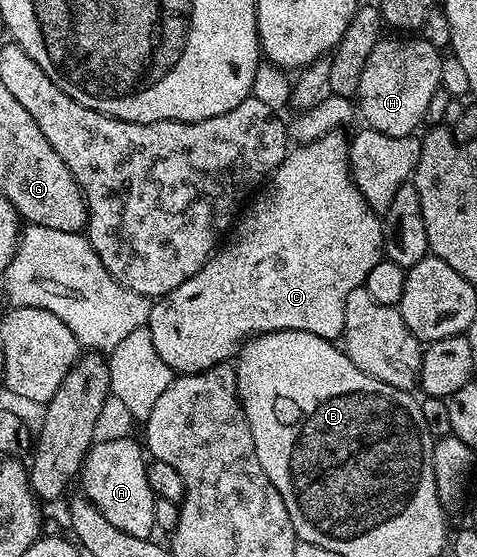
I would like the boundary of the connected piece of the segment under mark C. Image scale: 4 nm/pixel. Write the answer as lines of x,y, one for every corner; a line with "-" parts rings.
331,131
312,142
291,148
280,163
280,167
265,182
264,188
249,202
249,205
245,212
237,218
236,224
229,234
230,242
228,242
228,237
221,248
210,254
204,267
200,267
200,271
196,271
196,275
192,275
192,279
184,279
184,283
180,283
180,287
176,287
165,297
157,298
150,306
148,328
152,335
152,347
156,347
160,359
164,359
164,363
168,363
168,367
174,370
175,374
199,373
205,369
211,369
214,365
223,364
227,360
226,353
237,354
245,342
257,337
260,333
308,331
312,335
320,335
325,341
341,338
344,331
344,307
348,303
348,295
352,295
352,291
363,288
368,279
368,271
372,271
372,267
376,267
376,263
380,263
384,259
382,217
370,210
364,195
360,195
360,191
352,179
348,137
347,134
342,134
342,131

